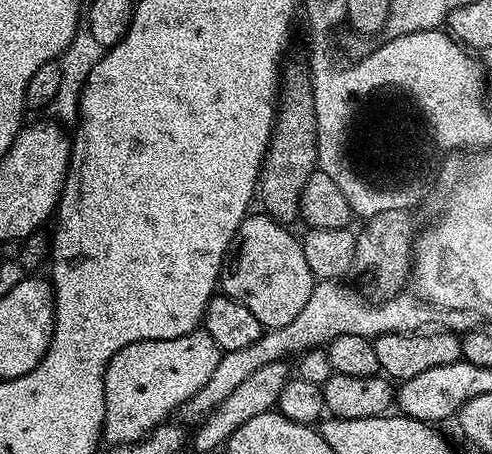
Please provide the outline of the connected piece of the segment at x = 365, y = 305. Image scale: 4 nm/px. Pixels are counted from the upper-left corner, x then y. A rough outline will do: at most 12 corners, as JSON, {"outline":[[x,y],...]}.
{"outline":[[318,281],[303,312],[255,344],[222,353],[179,408],[202,419],[255,368],[335,336],[458,336],[466,311],[416,293],[368,302]]}

